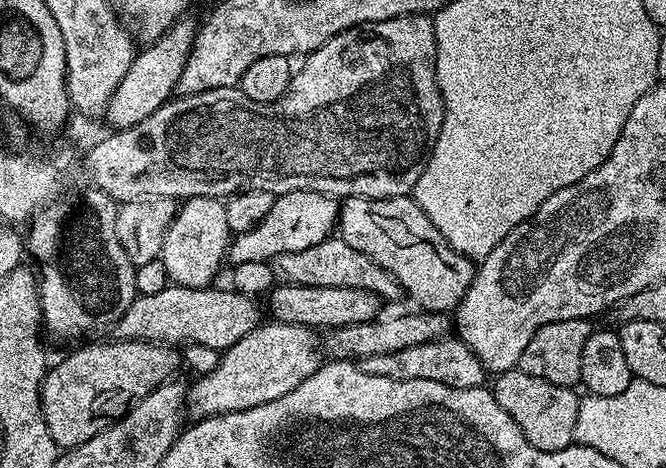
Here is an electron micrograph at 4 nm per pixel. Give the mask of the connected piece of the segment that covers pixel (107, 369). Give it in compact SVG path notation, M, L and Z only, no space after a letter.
M109 338L105 344L88 344L77 352L69 354L65 360L49 367L44 374L40 387L40 401L46 418L46 426L50 426L50 434L61 449L76 448L82 442L94 438L113 420L120 420L146 394L150 394L158 385L165 383L173 375L178 364L178 352L175 347L166 344L151 344L149 340L117 340Z

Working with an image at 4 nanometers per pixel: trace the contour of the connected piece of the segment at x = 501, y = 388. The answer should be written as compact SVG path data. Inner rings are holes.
M519 366L499 373L493 380L496 381L490 384L490 391L498 406L502 406L502 410L506 410L514 422L518 422L518 430L522 430L530 446L553 452L573 444L574 422L578 420L581 402L581 397L575 396L577 393L573 389L554 386L554 382L546 382L546 378L534 378L534 374L526 374Z

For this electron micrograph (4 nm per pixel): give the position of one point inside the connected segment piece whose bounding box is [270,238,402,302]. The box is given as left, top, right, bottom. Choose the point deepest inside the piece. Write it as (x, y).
(331, 263)

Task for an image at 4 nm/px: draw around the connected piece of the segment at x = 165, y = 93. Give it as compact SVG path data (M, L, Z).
M181 18L175 20L157 40L151 41L144 49L137 51L132 57L130 70L118 82L114 94L108 103L106 120L116 130L129 128L131 124L142 122L142 118L150 118L154 110L158 110L176 92L176 83L182 76L182 66L186 66L186 58L194 46L197 21Z

